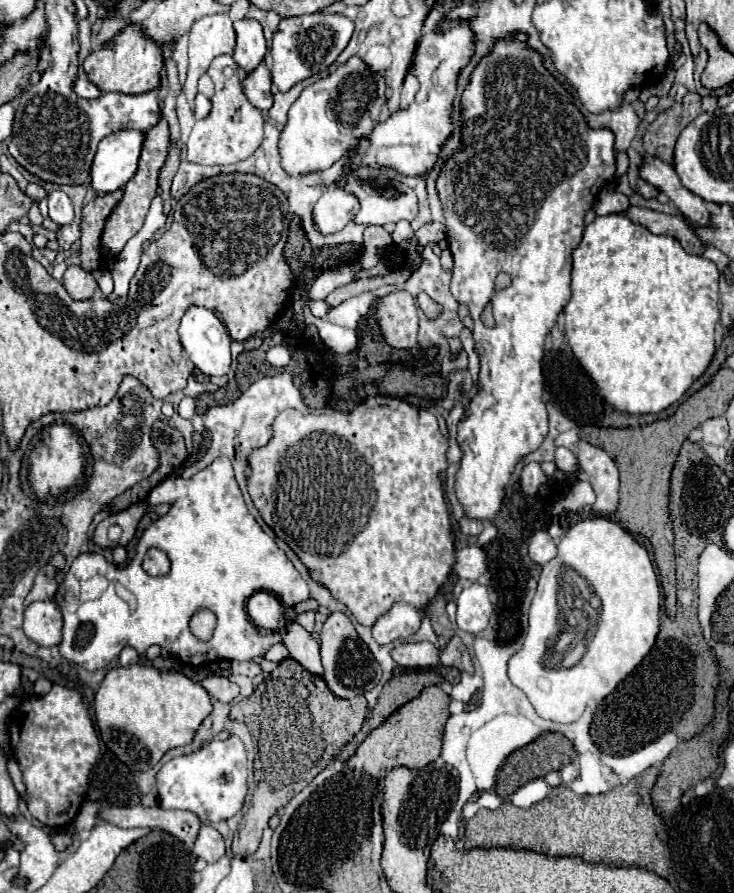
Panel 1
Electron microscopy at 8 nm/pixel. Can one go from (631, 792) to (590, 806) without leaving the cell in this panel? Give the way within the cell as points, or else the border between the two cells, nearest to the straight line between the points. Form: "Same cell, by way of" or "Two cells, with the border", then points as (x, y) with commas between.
Same cell, by way of (608, 800)

